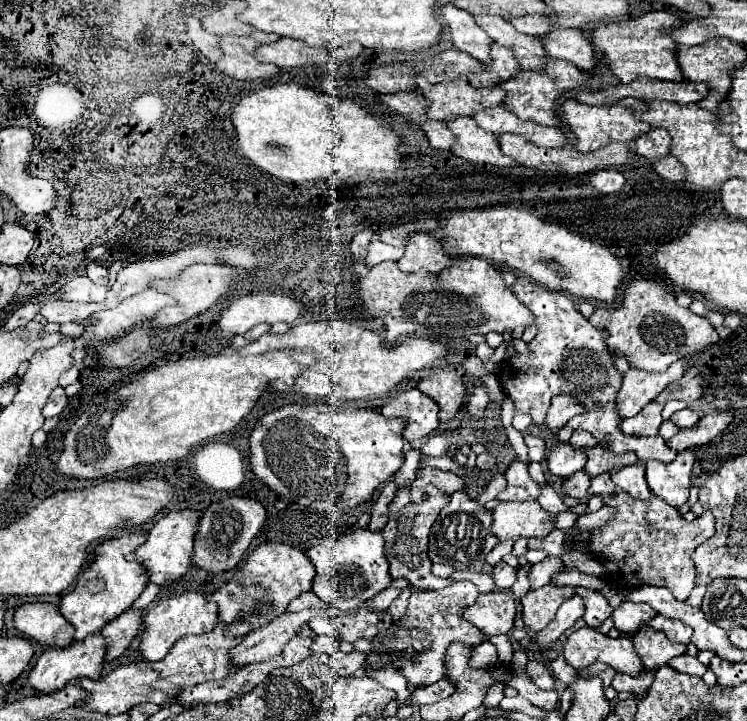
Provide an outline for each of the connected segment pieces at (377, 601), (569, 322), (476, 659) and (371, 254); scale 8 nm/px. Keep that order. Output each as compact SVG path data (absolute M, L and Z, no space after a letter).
M396 579L396 581L392 581L392 585L390 585L388 589L380 591L376 597L372 597L372 599L368 601L368 605L372 605L372 607L378 609L378 611L386 611L386 607L388 607L388 605L400 595L400 591L406 589L406 587L408 587L408 581Z
M518 277L516 285L510 287L516 297L520 297L520 301L534 313L536 317L536 327L538 327L538 335L532 343L528 343L530 347L530 353L526 353L522 357L522 367L518 369L518 357L510 359L510 363L506 365L506 361L501 367L499 374L499 381L504 387L504 391L514 399L514 409L516 411L524 411L532 417L532 421L538 425L538 427L544 427L544 417L546 417L546 411L548 411L548 405L550 405L550 399L554 395L562 395L562 393L570 393L570 395L576 395L580 399L580 403L584 403L590 411L584 413L584 415L578 415L574 419L568 421L568 427L572 429L582 429L582 431L588 431L590 435L594 435L598 439L598 445L604 445L606 449L610 449L612 453L620 455L620 453L626 453L626 451L632 451L638 455L640 461L650 461L650 459L656 459L656 461L662 461L662 463L672 463L676 459L676 451L668 449L668 445L664 443L664 439L660 435L656 437L630 437L630 435L624 435L620 429L618 429L618 423L620 423L620 417L616 413L616 393L620 391L620 383L622 383L622 375L614 369L614 355L608 351L606 343L604 343L604 331L600 329L594 329L590 325L590 321L586 317L582 317L574 305L574 301L564 295L562 291L546 291L542 285L536 285L532 283L528 277Z
M488 641L472 649L472 665L476 665L478 669L488 669L488 665L496 665L496 659L496 647Z
M370 245L366 261L370 267L382 261L398 261L404 254L404 247L395 247L392 245Z

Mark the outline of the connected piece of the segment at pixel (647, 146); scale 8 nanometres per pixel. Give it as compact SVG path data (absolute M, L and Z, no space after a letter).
M652 129L640 135L640 139L634 141L634 145L636 145L636 153L650 161L658 161L670 155L670 137L664 129Z

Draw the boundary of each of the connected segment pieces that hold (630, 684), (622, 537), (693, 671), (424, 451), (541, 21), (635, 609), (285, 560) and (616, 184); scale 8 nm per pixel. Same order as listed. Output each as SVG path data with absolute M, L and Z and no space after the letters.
M644 671L640 679L618 673L614 677L614 681L612 681L612 687L616 691L640 691L640 693L646 693L646 689L652 685L652 681L654 681L654 673L650 673L650 671Z
M610 473L594 477L588 487L588 495L580 499L580 503L586 505L588 499L594 495L600 495L604 505L616 509L614 519L598 527L592 533L588 545L590 555L604 565L608 583L612 587L626 587L626 589L634 589L646 583L666 587L678 601L684 601L690 595L696 577L696 567L690 555L698 545L702 545L706 539L712 537L714 533L712 513L704 513L694 523L688 523L682 519L678 509L670 507L660 497L634 499L632 495L624 493L610 479Z
M688 653L686 655L680 655L676 659L672 659L668 663L672 669L680 671L680 673L688 673L688 675L696 675L696 677L702 677L706 673L706 667L696 659L696 657L690 657Z
M450 431L440 433L440 435L430 435L422 443L422 447L420 447L422 459L418 461L418 469L424 467L424 457L442 457L442 455L446 455L446 441L448 441L448 437L450 437Z
M528 15L528 17L518 17L518 19L508 19L518 31L544 39L544 33L548 33L548 29L552 29L552 21L548 17L542 15Z
M624 601L612 613L614 627L618 631L622 631L622 635L636 633L636 629L646 625L652 617L656 617L656 611L650 605L646 605L646 603L630 603L630 601Z
M264 543L256 547L242 565L242 579L240 579L242 587L238 587L240 591L234 591L234 587L224 587L220 589L220 597L218 591L214 591L212 595L208 595L208 599L218 605L218 615L222 625L226 625L228 637L246 637L248 633L268 625L272 617L284 613L292 599L310 591L312 579L314 579L314 567L300 549L282 543Z
M600 169L590 175L590 185L602 195L612 195L622 189L624 175L618 173L616 169Z

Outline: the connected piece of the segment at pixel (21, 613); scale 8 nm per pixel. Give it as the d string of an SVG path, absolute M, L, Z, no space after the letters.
M26 603L14 613L14 627L44 647L68 647L72 643L72 625L60 617L52 603Z

